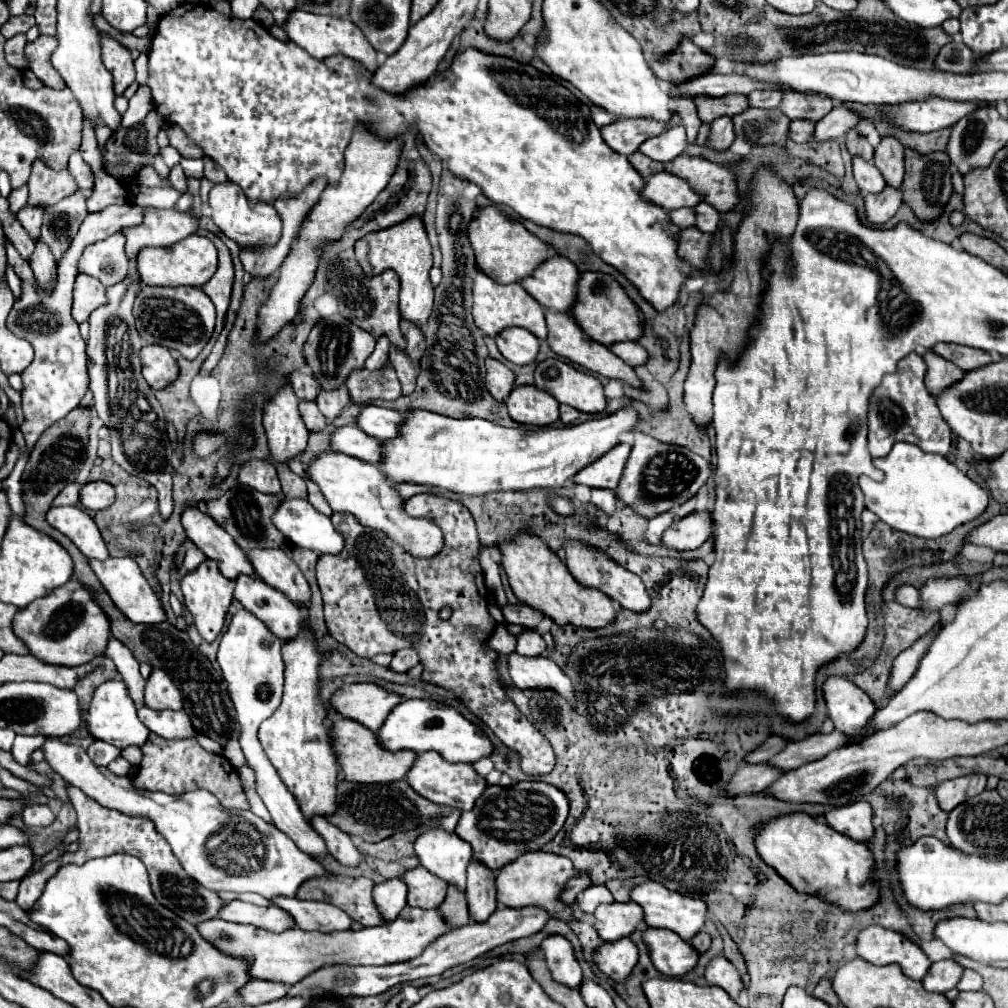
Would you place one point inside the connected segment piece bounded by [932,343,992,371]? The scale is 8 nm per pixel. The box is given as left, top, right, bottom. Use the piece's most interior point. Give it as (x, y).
(967, 359)

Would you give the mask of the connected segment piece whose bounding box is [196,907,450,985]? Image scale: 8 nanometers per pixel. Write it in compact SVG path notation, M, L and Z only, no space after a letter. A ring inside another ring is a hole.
M404 907L394 921L376 927L364 927L362 931L348 929L338 933L318 933L302 931L296 927L282 933L266 933L266 929L258 929L254 925L236 925L218 917L214 921L204 921L196 929L222 953L248 961L248 975L252 979L268 979L282 981L282 985L294 985L302 981L302 977L318 971L322 965L390 965L410 961L418 957L418 953L422 953L426 945L434 943L438 935L444 935L450 927L446 925L438 909L422 911Z

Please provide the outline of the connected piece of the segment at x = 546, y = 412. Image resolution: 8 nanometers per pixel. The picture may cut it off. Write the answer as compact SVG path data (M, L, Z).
M518 385L506 399L508 413L518 423L548 425L558 421L560 403L536 385Z

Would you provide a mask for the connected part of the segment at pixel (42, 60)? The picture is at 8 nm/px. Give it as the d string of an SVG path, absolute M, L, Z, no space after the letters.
M40 35L36 41L26 43L26 57L28 57L30 69L36 73L36 77L40 81L44 81L44 85L54 87L54 89L62 89L64 81L50 63L50 55L56 49L56 45L58 45L56 37Z

